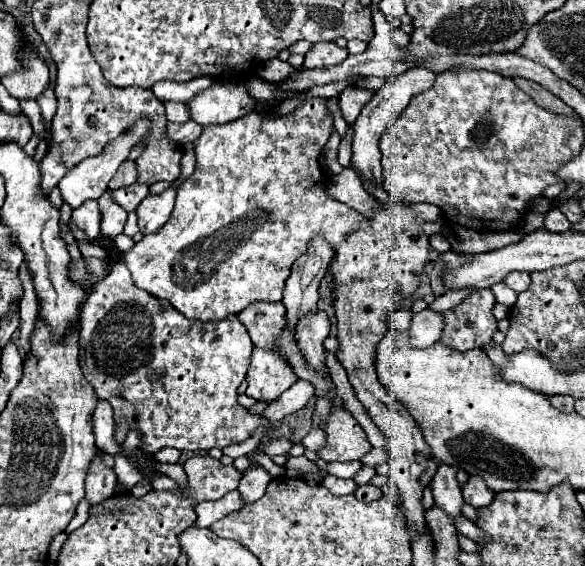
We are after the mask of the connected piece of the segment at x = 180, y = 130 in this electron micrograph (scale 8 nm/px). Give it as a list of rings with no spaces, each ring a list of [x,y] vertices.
[[[192,120],[180,125],[168,122],[166,137],[170,142],[187,145],[197,140],[201,135],[202,130],[203,127]]]

